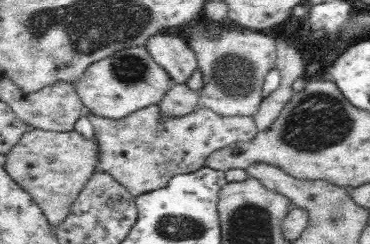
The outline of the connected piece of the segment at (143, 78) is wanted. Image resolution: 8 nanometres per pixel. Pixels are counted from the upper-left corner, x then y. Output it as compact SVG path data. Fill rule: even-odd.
M128 47L88 65L86 71L78 77L78 83L74 83L74 89L80 95L84 109L90 109L100 117L122 119L148 105L158 105L172 85L174 83L168 77L168 71L152 59L146 47Z

